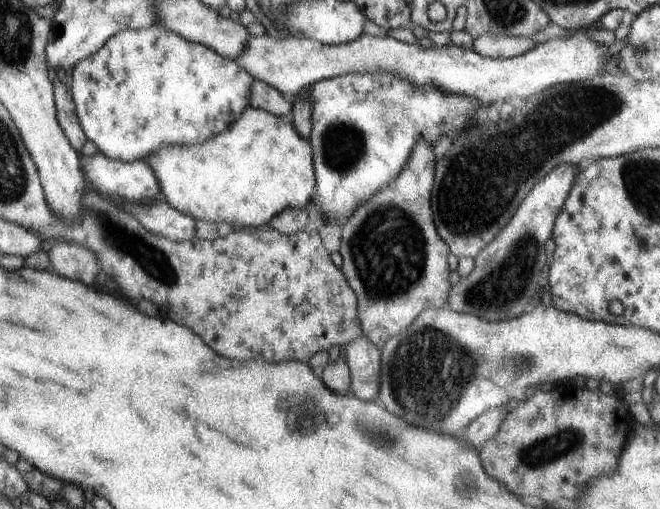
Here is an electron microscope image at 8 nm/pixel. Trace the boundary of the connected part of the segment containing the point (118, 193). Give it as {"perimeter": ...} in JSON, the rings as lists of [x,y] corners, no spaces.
{"perimeter":[[[98,152],[90,157],[80,153],[81,170],[84,178],[96,193],[118,202],[150,203],[159,193],[158,183],[150,165],[144,161],[113,161]]]}

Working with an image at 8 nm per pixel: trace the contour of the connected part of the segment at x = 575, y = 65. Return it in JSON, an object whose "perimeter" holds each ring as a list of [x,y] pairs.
{"perimeter":[[[577,30],[571,36],[548,39],[536,43],[524,54],[507,58],[491,59],[474,51],[450,44],[444,47],[424,48],[418,43],[408,44],[393,37],[375,37],[368,34],[341,45],[323,45],[318,41],[292,36],[278,39],[269,34],[250,35],[241,56],[234,61],[254,80],[275,88],[291,102],[304,89],[315,82],[351,74],[393,74],[415,87],[432,85],[444,93],[480,100],[490,105],[512,98],[526,100],[533,94],[551,86],[581,81],[593,77],[606,64],[608,47],[595,43],[585,32]]]}

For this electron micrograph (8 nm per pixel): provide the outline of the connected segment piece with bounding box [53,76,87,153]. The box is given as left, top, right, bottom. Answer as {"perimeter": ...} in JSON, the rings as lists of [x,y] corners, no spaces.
{"perimeter":[[[56,76],[53,87],[57,121],[74,150],[80,153],[80,148],[84,146],[87,138],[83,128],[80,126],[80,121],[75,111],[75,102],[72,96],[68,95],[66,86],[60,82],[58,76]]]}

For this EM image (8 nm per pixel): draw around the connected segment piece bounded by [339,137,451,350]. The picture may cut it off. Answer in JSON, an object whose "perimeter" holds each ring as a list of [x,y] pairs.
{"perimeter":[[[422,137],[414,143],[413,149],[410,151],[410,158],[406,161],[406,164],[402,167],[402,170],[398,173],[396,179],[394,179],[385,189],[379,190],[376,194],[369,198],[369,201],[363,202],[357,209],[353,210],[353,213],[344,221],[342,225],[340,254],[342,256],[342,266],[339,268],[343,275],[346,277],[348,286],[354,291],[357,298],[357,315],[359,323],[362,329],[362,333],[366,335],[372,344],[375,344],[380,350],[383,344],[394,335],[400,334],[403,330],[406,330],[407,326],[410,326],[411,322],[424,310],[426,307],[434,307],[441,309],[442,307],[448,307],[449,300],[448,294],[451,289],[450,276],[448,268],[448,245],[442,240],[442,237],[438,234],[437,228],[434,224],[433,212],[431,207],[431,190],[434,182],[434,149],[433,146]]]}

